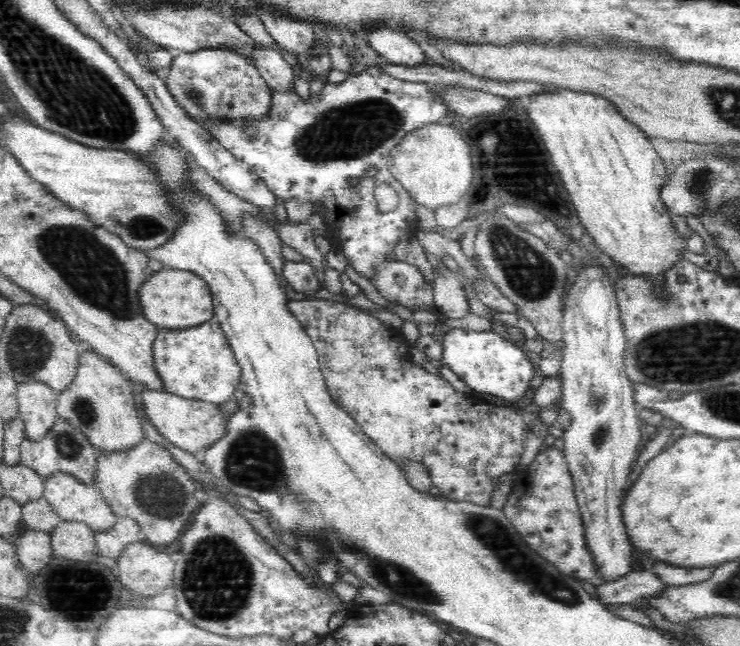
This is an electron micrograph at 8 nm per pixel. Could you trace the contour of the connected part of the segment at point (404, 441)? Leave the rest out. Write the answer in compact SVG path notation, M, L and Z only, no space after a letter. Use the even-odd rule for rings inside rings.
M322 299L322 300L288 300L286 303L286 311L290 313L290 317L294 318L294 321L298 323L300 329L304 331L304 335L308 337L310 345L314 347L314 351L317 354L319 360L319 369L322 372L326 390L332 397L332 400L344 411L350 415L350 418L358 425L358 428L362 431L362 434L366 435L370 440L373 440L380 448L380 451L388 458L392 458L394 462L398 462L400 459L416 459L421 463L428 465L428 469L431 470L431 479L434 486L437 486L440 490L441 496L446 499L450 499L458 502L479 504L486 506L490 504L491 492L493 490L492 478L499 477L501 474L509 473L515 475L519 470L519 460L522 456L522 435L525 433L525 426L528 423L536 425L536 431L548 435L548 426L540 422L538 418L538 412L533 411L530 414L517 412L516 409L512 409L512 406L494 406L486 403L474 403L472 399L468 398L465 394L456 391L450 383L440 376L435 376L424 370L422 365L416 365L411 361L410 350L412 344L410 344L399 330L386 327L380 320L362 312L357 307L348 308L343 304L337 302Z

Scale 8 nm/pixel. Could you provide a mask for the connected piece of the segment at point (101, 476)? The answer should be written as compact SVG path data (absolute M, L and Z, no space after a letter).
M145 442L134 451L98 458L95 489L119 518L130 518L142 527L147 544L170 546L186 532L192 514L203 506L196 496L197 484L158 444Z

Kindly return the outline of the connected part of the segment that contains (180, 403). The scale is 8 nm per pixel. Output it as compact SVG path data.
M149 389L142 392L142 401L144 401L144 407L146 407L152 423L158 427L162 436L192 455L210 451L215 444L222 442L228 436L228 424L232 420L232 413L222 410L220 403L187 399Z

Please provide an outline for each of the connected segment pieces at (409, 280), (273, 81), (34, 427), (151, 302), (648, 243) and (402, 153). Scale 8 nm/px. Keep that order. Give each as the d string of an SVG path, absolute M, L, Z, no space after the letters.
M386 259L374 263L365 277L386 302L408 308L414 314L426 308L428 314L436 314L434 286L418 266Z
M262 46L256 54L256 68L276 94L296 94L296 74L283 60L280 50Z
M30 382L17 387L18 412L19 418L23 420L25 425L25 440L41 442L44 436L52 430L58 420L55 411L57 396L58 393L52 392L50 388L40 382Z
M160 269L142 281L138 291L142 318L156 330L182 331L203 324L214 317L212 295L204 280L186 270Z
M558 91L560 94L534 98L530 102L528 116L540 131L552 162L560 172L576 209L578 222L592 238L594 246L621 274L645 280L649 284L649 296L657 298L657 302L672 302L672 293L666 285L666 274L672 271L678 262L686 260L686 252L690 252L690 246L688 238L680 234L674 226L670 210L662 201L662 188L669 182L664 161L649 137L634 123L620 117L605 100L579 92Z
M444 122L426 124L407 132L390 151L388 168L412 198L432 209L462 199L474 180L470 144L458 124L451 126Z

